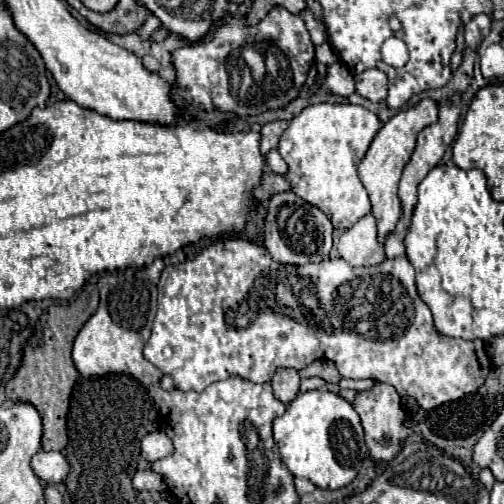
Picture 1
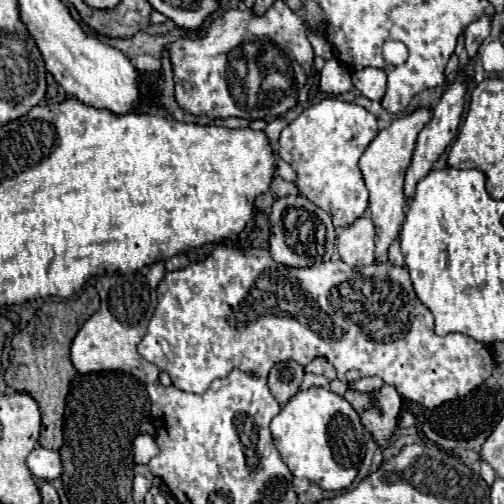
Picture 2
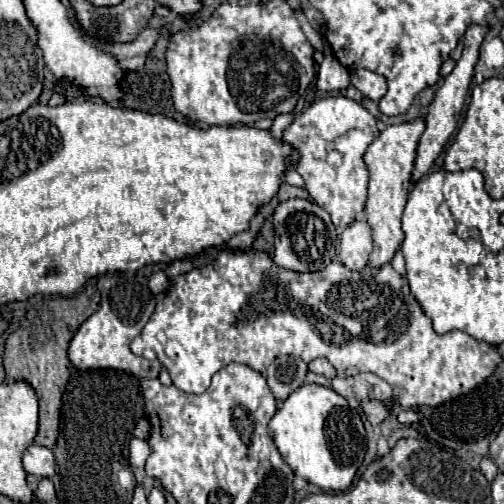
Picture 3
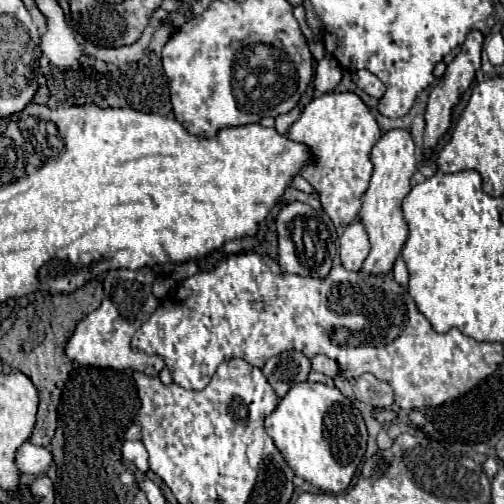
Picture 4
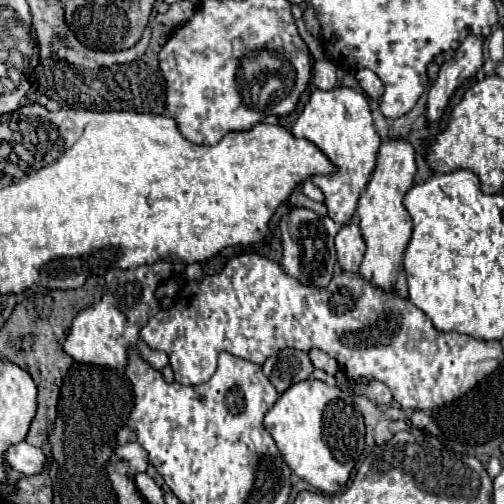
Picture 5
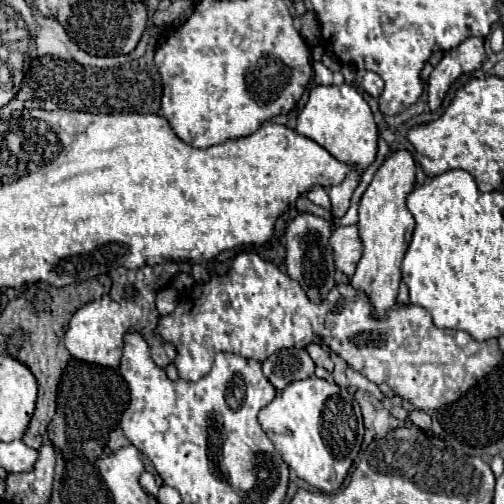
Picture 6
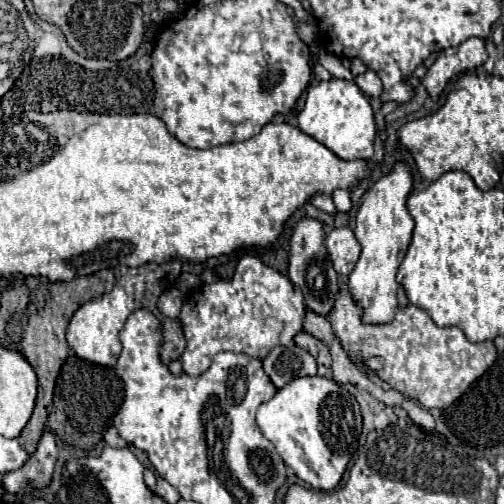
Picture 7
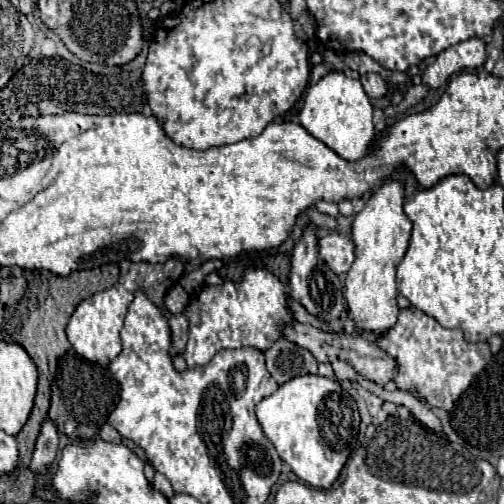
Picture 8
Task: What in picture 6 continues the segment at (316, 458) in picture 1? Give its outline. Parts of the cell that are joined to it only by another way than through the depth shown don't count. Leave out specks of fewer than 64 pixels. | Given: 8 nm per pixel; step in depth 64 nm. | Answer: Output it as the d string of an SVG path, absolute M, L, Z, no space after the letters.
M310 376L288 384L258 414L258 422L298 478L322 492L336 492L360 452L364 424L354 396L334 382Z

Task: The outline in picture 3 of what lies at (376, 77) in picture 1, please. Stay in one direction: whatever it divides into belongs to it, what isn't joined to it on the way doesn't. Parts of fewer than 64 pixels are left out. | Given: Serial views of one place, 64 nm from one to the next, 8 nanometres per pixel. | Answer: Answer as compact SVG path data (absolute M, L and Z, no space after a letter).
M364 68L354 70L350 80L364 96L368 96L374 102L378 102L386 94L386 80L382 76L378 76L378 74L370 72L370 70L364 70Z

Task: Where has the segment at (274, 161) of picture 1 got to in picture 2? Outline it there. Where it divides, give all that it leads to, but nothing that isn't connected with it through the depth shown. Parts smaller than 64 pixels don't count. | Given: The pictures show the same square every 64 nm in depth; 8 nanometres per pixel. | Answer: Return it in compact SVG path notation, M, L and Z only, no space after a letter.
M278 158L276 166L278 166L278 176L280 178L284 178L286 182L296 182L296 172L290 168L290 164L286 164L282 158Z

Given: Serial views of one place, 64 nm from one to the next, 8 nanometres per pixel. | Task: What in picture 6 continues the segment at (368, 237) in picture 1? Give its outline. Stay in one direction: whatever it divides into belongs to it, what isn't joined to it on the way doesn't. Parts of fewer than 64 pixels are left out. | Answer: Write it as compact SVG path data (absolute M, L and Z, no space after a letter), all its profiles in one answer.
M340 226L332 232L330 236L330 246L334 250L334 262L340 272L346 276L352 276L356 270L356 264L362 256L362 244L358 238L358 228L356 226Z

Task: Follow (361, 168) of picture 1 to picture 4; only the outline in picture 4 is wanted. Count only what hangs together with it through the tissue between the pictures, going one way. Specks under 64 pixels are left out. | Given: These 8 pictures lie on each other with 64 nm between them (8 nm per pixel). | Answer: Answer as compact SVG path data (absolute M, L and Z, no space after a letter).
M390 130L386 132L380 142L372 150L374 172L370 178L370 186L362 196L360 208L360 222L364 224L368 238L370 238L370 254L362 264L362 272L368 274L386 274L392 272L396 258L402 254L402 246L408 238L408 226L402 214L402 200L410 192L410 178L416 170L416 146L412 134L406 130Z

